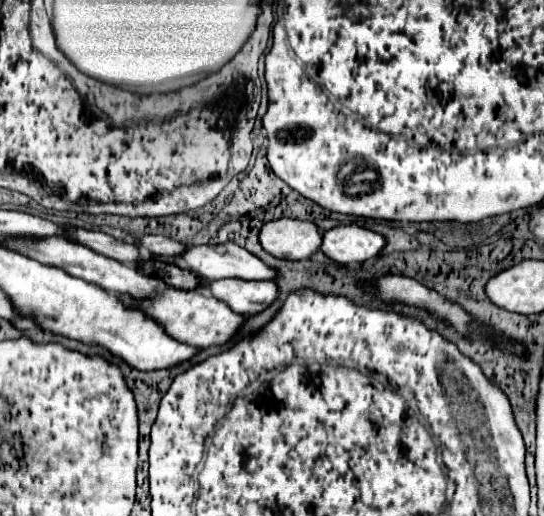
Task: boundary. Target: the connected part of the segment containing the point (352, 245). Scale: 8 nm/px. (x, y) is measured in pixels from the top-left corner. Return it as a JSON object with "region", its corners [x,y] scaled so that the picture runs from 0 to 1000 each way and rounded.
{"region":[[[623,436],[597,448],[590,486],[612,506],[638,514],[693,498],[708,475],[711,463],[682,444],[660,436]]]}

